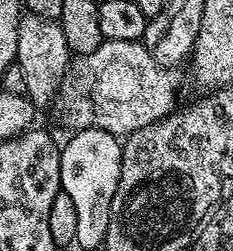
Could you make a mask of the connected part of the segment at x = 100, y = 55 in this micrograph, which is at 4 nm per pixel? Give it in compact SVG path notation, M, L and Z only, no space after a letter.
M105 39L94 53L77 55L69 62L54 108L73 132L101 127L114 136L127 137L172 114L180 91L180 73L175 67L158 65L143 42Z

